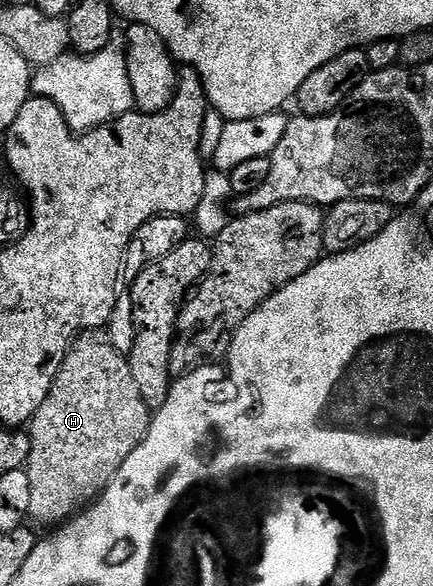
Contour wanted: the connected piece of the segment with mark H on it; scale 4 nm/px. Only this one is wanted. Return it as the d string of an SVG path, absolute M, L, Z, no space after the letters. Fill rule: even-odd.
M84 332L71 344L63 358L63 371L55 377L45 404L31 417L31 455L26 464L33 484L30 517L39 522L62 524L87 509L106 490L121 464L129 460L133 448L151 431L152 407L147 405L137 380L133 378L128 355L120 352L103 332Z

